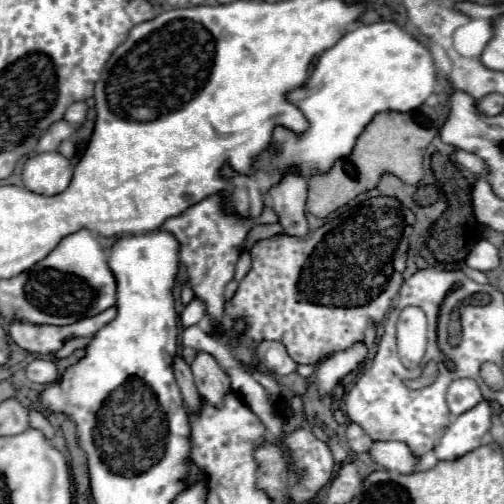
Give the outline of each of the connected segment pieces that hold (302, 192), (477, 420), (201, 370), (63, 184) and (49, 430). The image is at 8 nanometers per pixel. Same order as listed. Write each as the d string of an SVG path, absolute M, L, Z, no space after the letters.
M287 172L283 182L269 192L271 208L277 214L283 232L295 238L305 238L309 234L309 224L305 216L307 202L307 178L299 172Z
M479 402L475 408L463 412L447 426L441 442L435 446L435 456L439 460L455 460L483 444L485 432L491 426L491 406L489 402Z
M197 352L195 360L191 362L195 386L199 394L213 406L219 406L223 396L231 390L229 376L217 364L217 360L207 352Z
M43 152L31 156L23 164L23 186L35 194L53 196L63 192L71 182L73 166L59 152Z
M31 410L31 414L29 414L29 426L35 428L35 430L41 430L47 440L51 440L53 434L55 434L53 426L49 424L49 420L41 412L37 412L37 410Z

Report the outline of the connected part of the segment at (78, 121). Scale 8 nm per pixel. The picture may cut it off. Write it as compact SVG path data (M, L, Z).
M75 102L75 104L71 104L71 106L67 108L65 120L77 128L77 126L83 124L85 114L87 114L87 104L85 104L85 102Z

